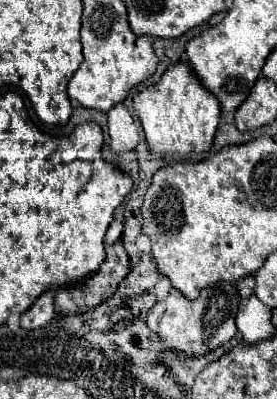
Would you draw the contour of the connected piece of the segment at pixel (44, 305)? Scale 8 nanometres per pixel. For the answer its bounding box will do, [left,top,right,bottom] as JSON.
[21,291,55,329]

